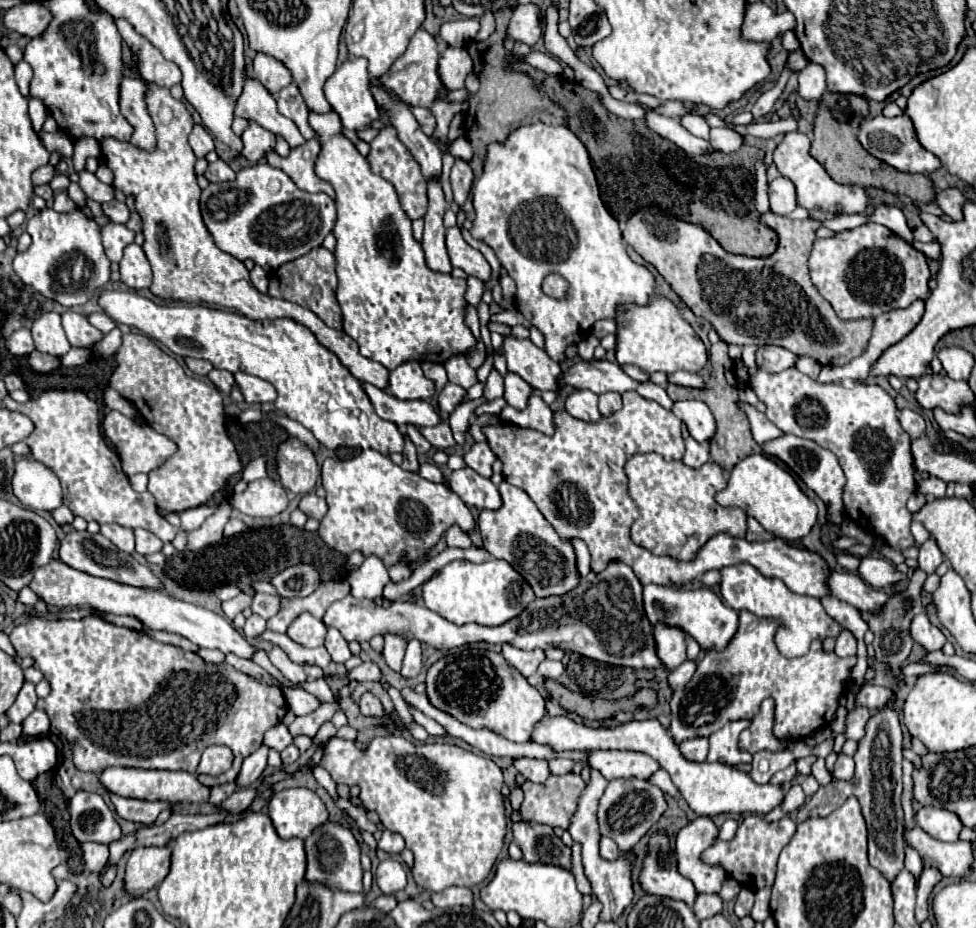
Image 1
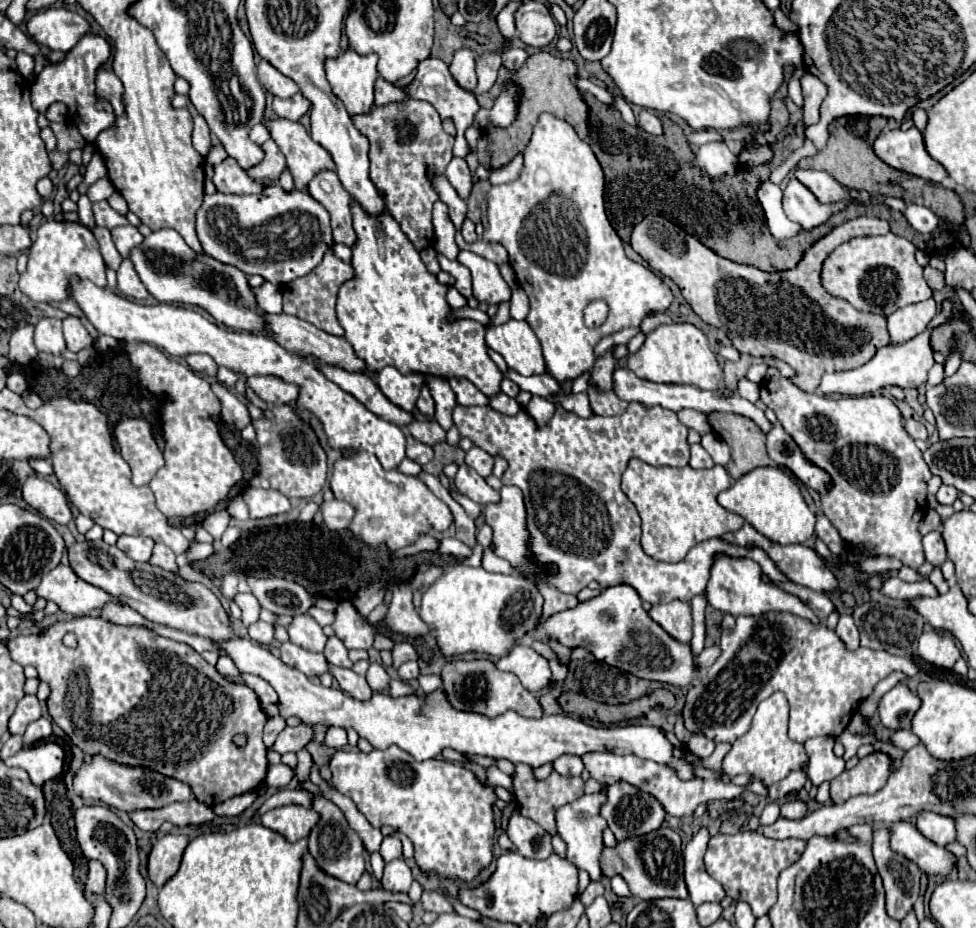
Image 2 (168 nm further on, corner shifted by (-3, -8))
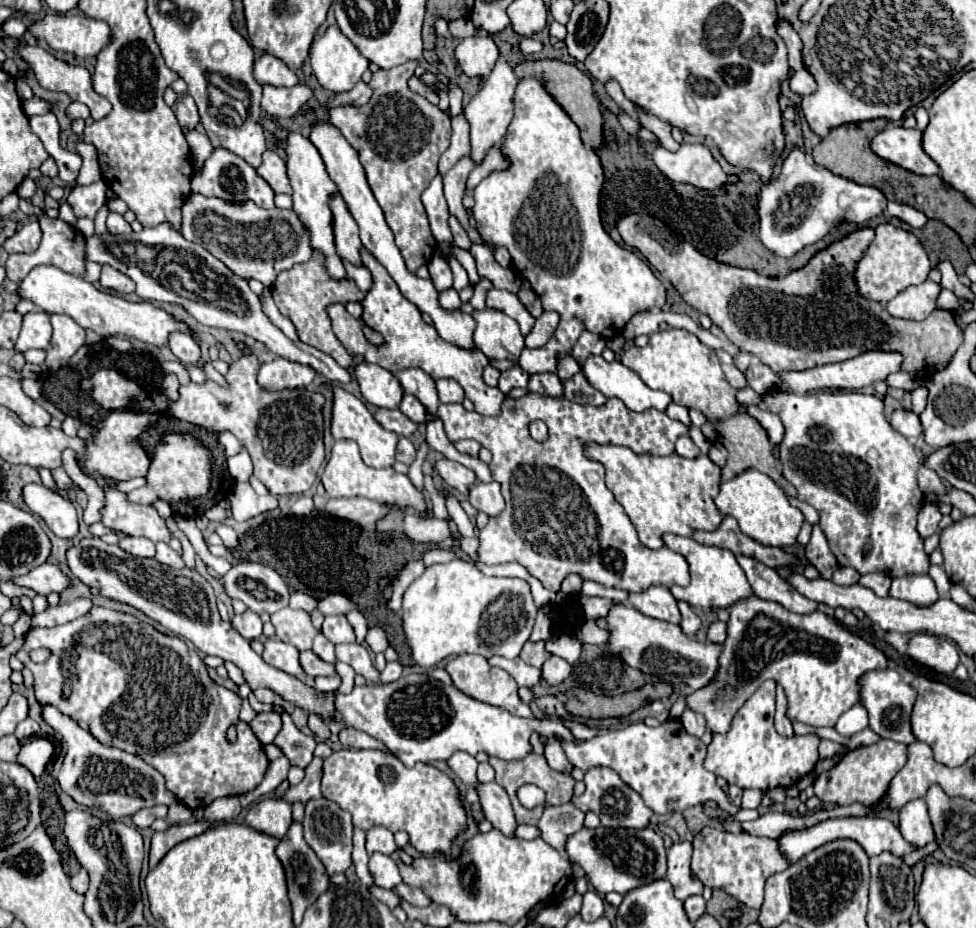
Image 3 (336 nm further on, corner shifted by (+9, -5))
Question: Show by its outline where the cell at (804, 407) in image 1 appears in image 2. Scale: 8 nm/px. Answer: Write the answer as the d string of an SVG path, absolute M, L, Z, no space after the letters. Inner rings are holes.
M788 378L762 382L760 400L774 410L782 428L792 436L810 462L828 470L832 476L832 490L822 496L822 510L826 518L834 524L840 536L850 544L858 546L862 542L874 548L874 554L886 554L898 558L904 566L918 568L924 562L922 536L918 534L918 524L926 514L926 484L930 480L930 470L922 458L922 452L908 436L902 426L902 416L898 406L880 394L874 396L844 396L826 398L818 394L808 394Z

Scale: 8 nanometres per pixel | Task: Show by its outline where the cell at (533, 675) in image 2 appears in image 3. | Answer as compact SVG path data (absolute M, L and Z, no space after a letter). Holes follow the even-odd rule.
M492 657L488 661L494 667L500 667L504 671L508 671L514 681L518 683L518 687L534 687L540 681L540 669L524 663L520 657L516 659L504 659L504 657Z

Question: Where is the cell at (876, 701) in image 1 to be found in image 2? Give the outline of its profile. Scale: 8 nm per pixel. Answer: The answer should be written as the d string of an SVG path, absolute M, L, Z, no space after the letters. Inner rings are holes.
M896 684L890 692L886 692L878 704L880 720L886 728L910 728L910 720L920 708L920 698L910 692L906 684Z

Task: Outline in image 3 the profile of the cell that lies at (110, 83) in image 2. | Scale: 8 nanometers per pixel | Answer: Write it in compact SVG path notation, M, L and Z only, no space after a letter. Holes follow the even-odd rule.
M20 45L20 55L34 69L36 79L44 89L64 91L74 101L86 103L94 119L102 119L110 113L112 105L104 97L96 95L96 91L92 91L92 75L84 67L68 65L42 47Z

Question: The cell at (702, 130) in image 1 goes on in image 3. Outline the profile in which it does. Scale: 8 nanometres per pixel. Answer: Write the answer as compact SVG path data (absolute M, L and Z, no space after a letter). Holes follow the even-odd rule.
M684 143L678 153L670 153L658 145L652 151L652 159L656 167L672 181L690 183L698 189L718 189L726 183L726 173L700 143Z

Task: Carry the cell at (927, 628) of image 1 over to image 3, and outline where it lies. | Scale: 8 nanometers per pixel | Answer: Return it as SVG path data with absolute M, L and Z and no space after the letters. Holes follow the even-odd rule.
M916 633L908 643L908 655L940 673L952 673L960 663L958 647L944 637L936 637L930 633Z

